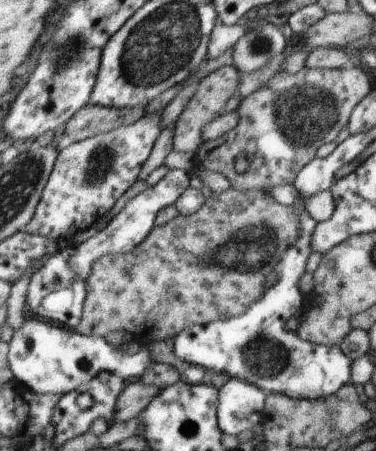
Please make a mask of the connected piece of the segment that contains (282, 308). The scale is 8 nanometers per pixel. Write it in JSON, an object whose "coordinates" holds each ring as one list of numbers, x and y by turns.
{"coordinates":[[294,205,301,215,301,236,291,248,287,249,280,264,277,265,278,281,264,294,261,300,253,303,246,313,232,316,226,320,218,320,209,324,196,324,183,331,174,341,175,356,186,363,201,365,215,371,224,371,230,378,244,378,255,383,268,394,286,394,288,397,300,400,308,398,321,400,340,391,350,377,350,358,346,357,339,346,325,346,302,339,297,331,288,331,284,325,290,317,296,317,304,306,306,287,302,286,301,277,305,275,308,255,313,251,313,233,317,222,308,215,304,207]]}

